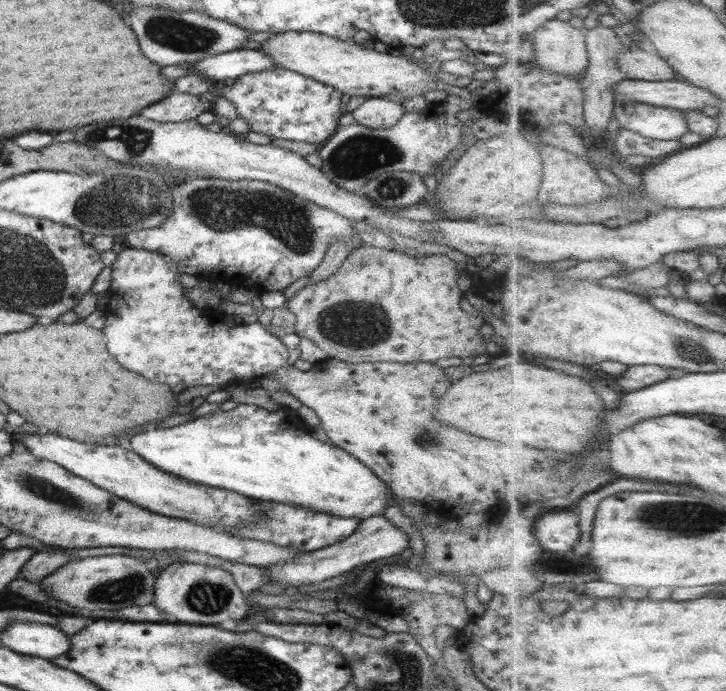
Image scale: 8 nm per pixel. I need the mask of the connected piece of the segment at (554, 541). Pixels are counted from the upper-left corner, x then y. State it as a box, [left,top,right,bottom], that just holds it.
[536,509,582,555]

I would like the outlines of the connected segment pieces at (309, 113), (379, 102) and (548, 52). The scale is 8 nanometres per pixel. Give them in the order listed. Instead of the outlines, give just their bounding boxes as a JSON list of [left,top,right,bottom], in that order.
[[213,66,343,143],[353,97,406,129],[532,18,591,75]]

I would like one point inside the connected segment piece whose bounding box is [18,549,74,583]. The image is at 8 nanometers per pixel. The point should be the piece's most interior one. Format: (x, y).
(43, 563)

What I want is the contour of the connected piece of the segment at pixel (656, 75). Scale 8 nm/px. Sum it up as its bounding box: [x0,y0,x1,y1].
[618,47,678,81]

